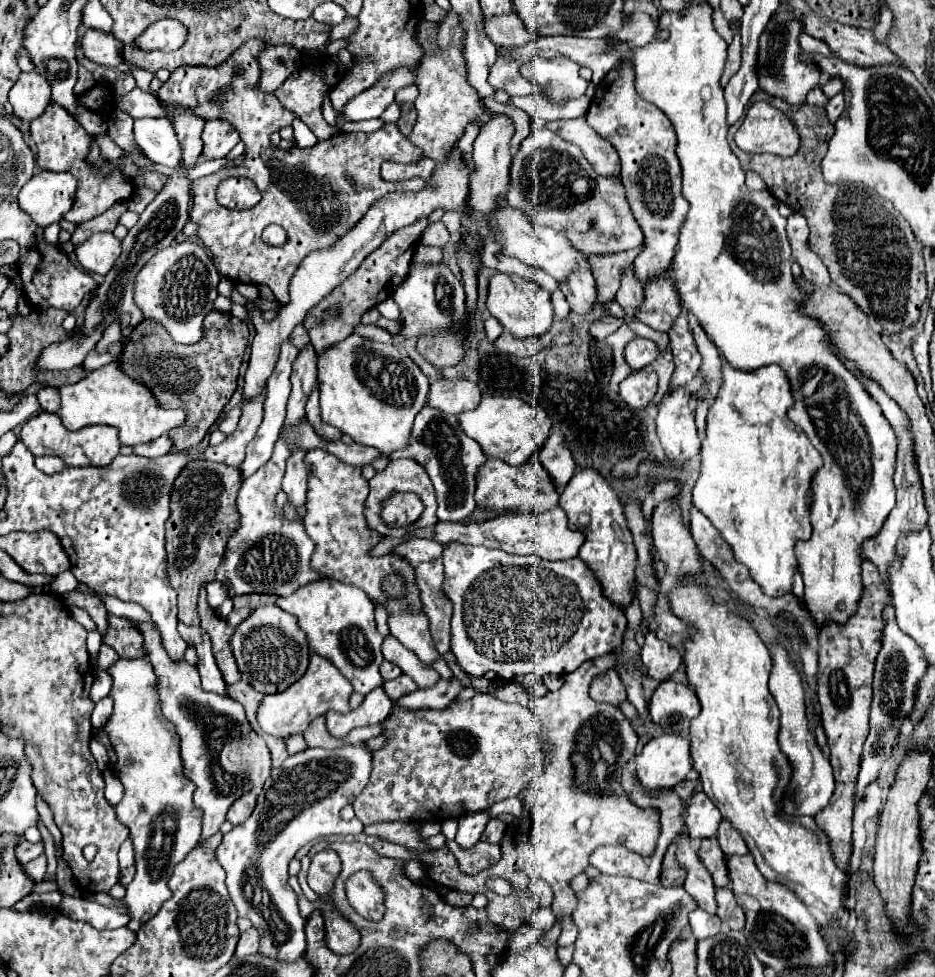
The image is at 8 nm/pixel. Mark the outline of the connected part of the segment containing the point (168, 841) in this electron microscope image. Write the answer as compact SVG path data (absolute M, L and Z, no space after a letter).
M147 658L117 660L109 668L109 674L113 676L109 696L115 700L115 706L111 718L97 730L95 740L107 748L113 772L125 786L125 796L115 806L115 812L129 828L137 874L133 882L127 884L127 894L121 900L115 900L107 892L85 892L83 898L103 906L123 906L131 920L141 920L141 924L145 924L159 912L163 902L171 898L167 886L169 876L175 864L179 864L199 842L203 812L193 804L195 788L183 774L175 726L161 714L157 676L151 662Z

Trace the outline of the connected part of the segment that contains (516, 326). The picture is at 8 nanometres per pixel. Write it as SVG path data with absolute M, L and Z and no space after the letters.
M495 274L489 278L489 298L487 310L495 316L503 328L507 328L515 338L531 338L543 336L553 326L553 308L549 300L549 292L515 274Z

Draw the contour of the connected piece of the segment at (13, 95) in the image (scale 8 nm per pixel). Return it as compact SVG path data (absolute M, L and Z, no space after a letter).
M37 72L21 74L13 90L9 92L13 114L27 122L39 118L45 112L45 108L49 106L49 98L51 98L49 82L45 82Z

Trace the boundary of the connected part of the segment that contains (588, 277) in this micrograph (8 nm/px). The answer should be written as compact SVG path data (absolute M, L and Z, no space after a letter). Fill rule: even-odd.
M589 268L577 270L563 286L567 302L575 314L587 314L597 302L597 284Z

